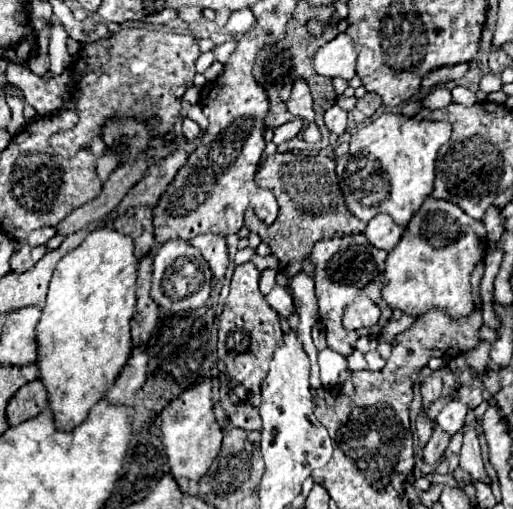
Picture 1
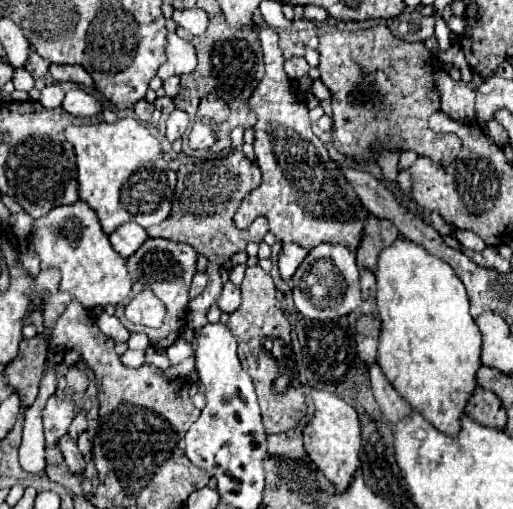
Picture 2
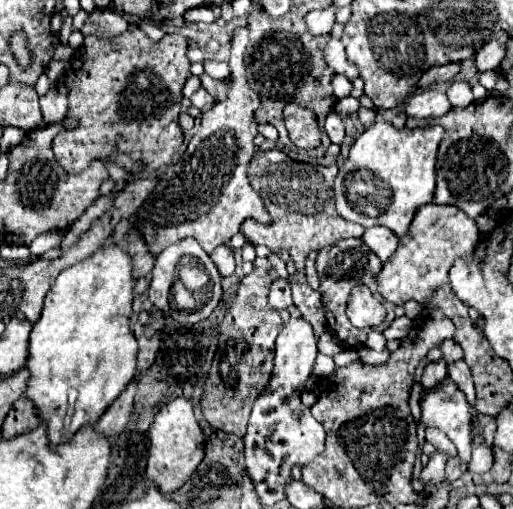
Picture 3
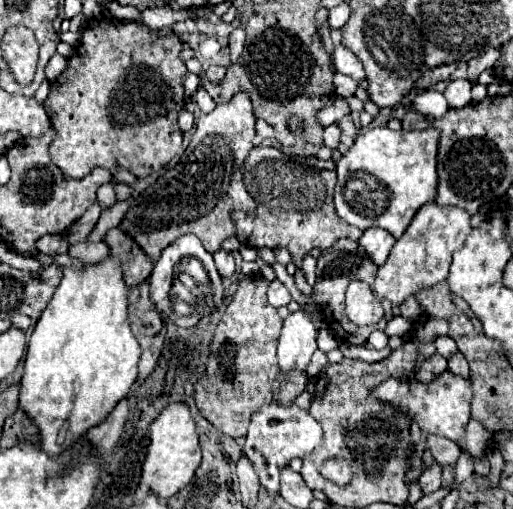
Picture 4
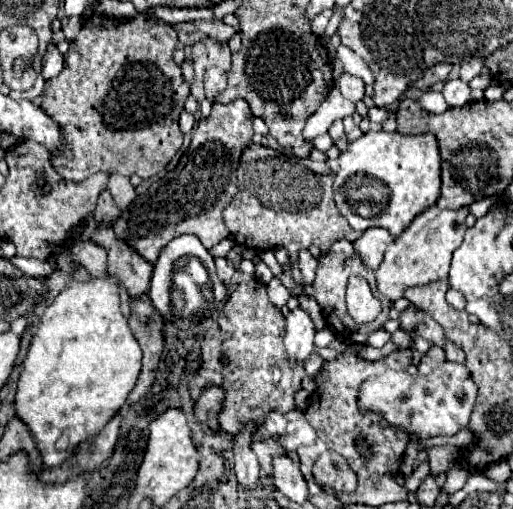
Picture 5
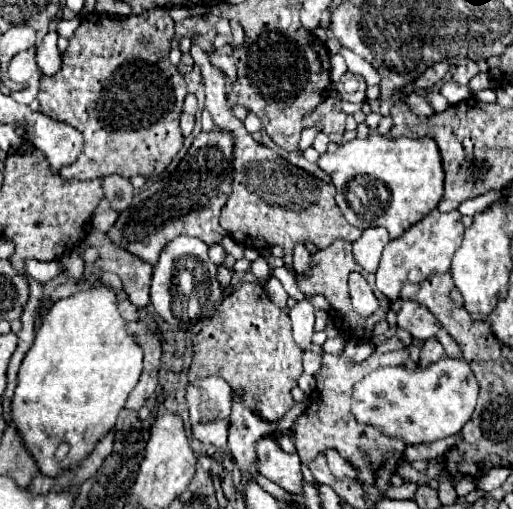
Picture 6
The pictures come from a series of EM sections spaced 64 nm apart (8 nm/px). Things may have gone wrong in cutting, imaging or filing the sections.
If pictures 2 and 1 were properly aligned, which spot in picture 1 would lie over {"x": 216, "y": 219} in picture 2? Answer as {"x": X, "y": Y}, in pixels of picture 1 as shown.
{"x": 293, "y": 212}

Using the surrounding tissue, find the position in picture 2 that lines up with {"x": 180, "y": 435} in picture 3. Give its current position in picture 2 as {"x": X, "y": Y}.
{"x": 332, "y": 435}

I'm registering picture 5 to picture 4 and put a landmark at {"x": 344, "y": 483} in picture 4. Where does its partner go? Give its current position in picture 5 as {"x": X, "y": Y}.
{"x": 344, "y": 483}

